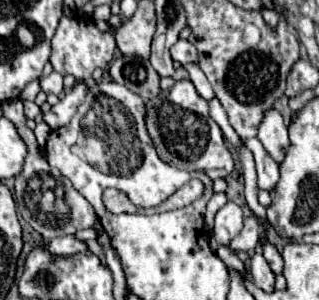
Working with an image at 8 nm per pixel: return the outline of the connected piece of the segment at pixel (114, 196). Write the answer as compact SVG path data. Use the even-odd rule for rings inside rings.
M107 188L107 190L103 192L103 202L107 204L107 210L111 210L111 212L115 212L115 214L119 214L119 212L135 212L135 210L149 214L149 210L135 208L135 204L125 196L125 192L115 190L115 188Z

